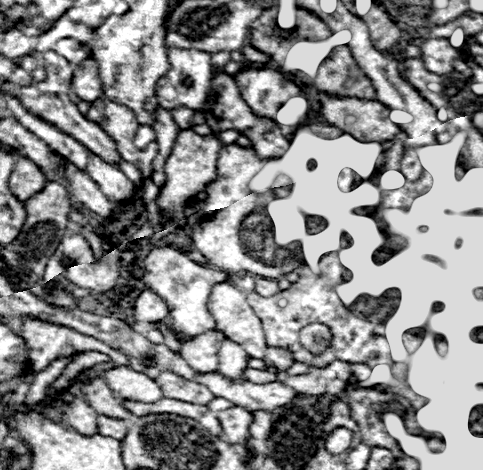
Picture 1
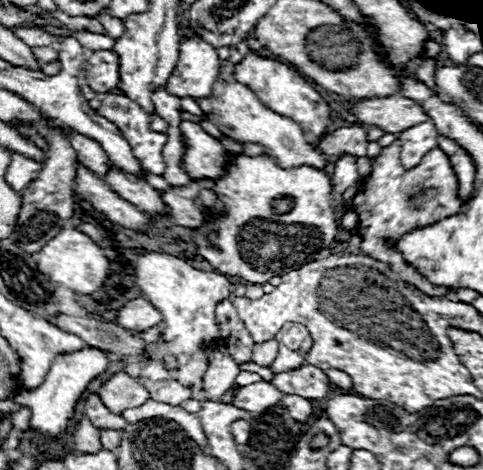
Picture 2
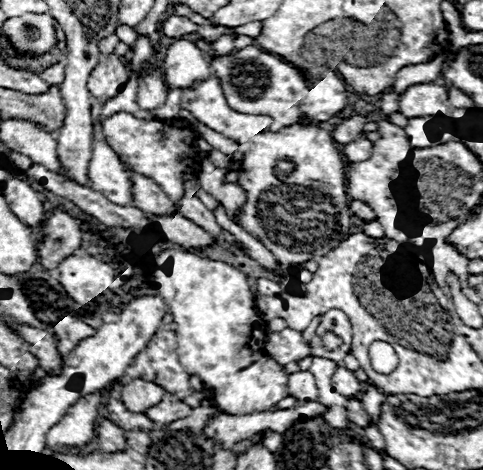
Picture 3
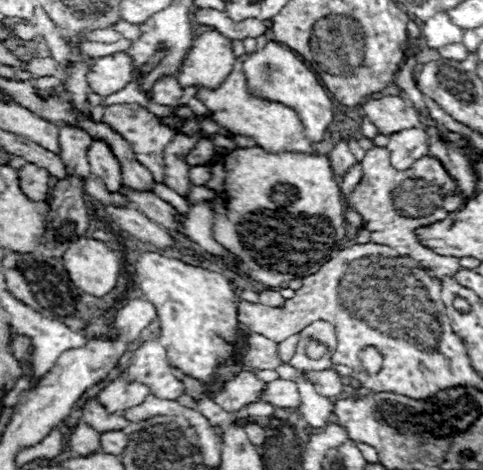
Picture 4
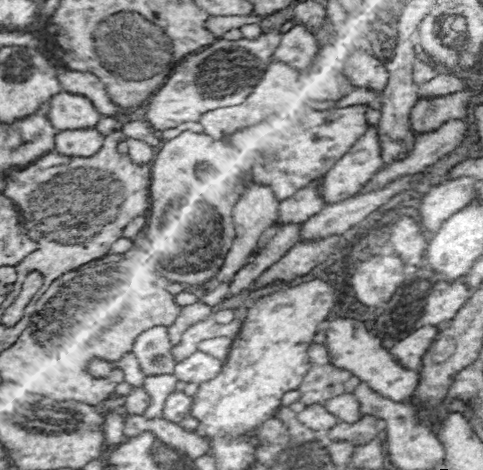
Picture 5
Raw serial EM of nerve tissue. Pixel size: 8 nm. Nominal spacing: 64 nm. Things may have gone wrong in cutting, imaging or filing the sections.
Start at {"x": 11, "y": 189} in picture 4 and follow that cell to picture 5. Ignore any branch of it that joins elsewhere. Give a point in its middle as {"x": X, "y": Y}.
{"x": 461, "y": 242}

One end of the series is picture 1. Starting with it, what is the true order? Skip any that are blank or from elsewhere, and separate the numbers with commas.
1, 2, 4, 3, 5

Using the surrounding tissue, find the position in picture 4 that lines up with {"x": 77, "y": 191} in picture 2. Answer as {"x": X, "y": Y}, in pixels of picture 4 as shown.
{"x": 88, "y": 197}

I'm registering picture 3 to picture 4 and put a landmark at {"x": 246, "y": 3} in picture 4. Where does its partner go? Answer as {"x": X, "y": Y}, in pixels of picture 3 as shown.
{"x": 220, "y": 14}

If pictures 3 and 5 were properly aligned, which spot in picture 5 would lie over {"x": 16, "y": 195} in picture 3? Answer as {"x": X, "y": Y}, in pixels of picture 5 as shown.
{"x": 457, "y": 189}

